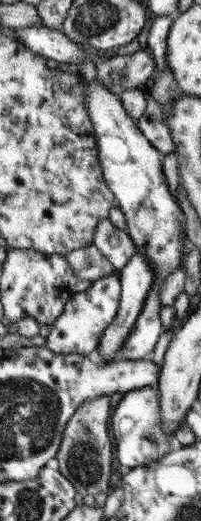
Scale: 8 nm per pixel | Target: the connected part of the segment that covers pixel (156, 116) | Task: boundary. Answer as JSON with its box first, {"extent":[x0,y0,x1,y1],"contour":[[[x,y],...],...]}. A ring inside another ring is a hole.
{"extent":[136,95,175,156],"contour":[[[148,95],[147,110],[140,119],[136,120],[136,124],[140,132],[150,141],[150,144],[157,148],[162,156],[165,156],[175,150],[175,144],[170,129],[162,122],[162,118],[163,111],[159,106],[159,102]]]}

